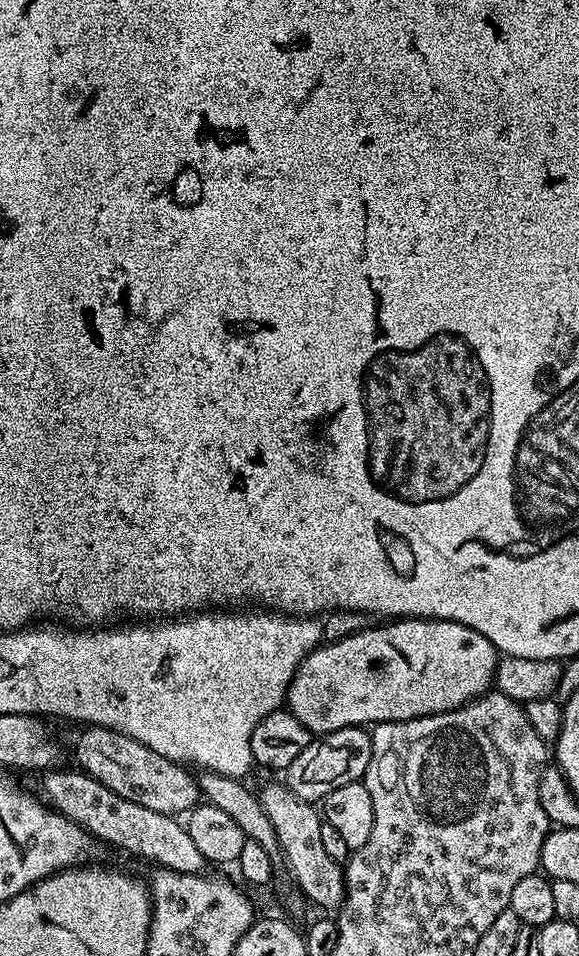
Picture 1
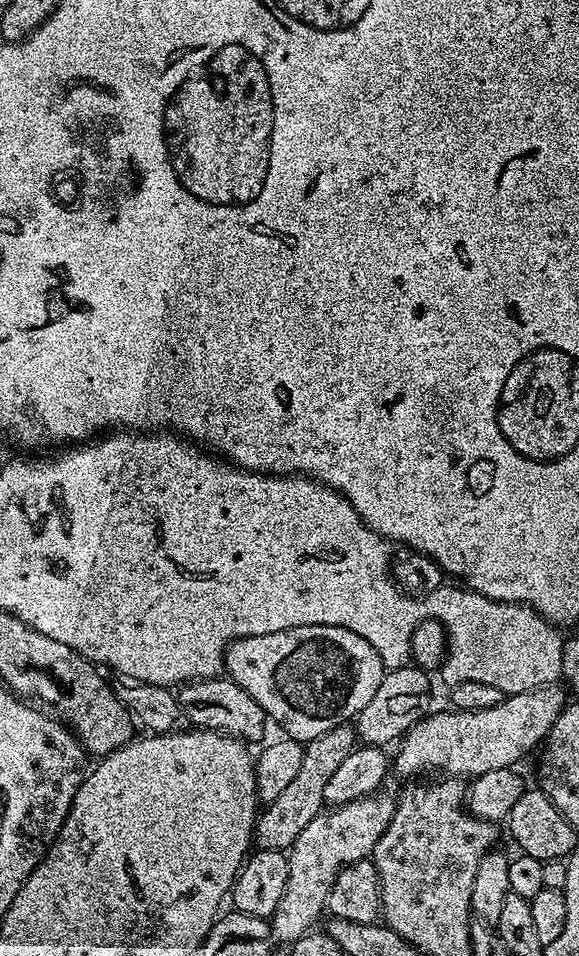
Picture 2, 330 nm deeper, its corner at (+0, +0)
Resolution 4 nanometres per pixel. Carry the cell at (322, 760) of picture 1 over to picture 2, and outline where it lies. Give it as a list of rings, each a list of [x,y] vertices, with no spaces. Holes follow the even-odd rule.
[[[405,666],[385,671],[374,698],[370,698],[370,702],[366,702],[364,709],[356,715],[354,727],[357,741],[364,746],[389,746],[388,744],[392,743],[395,745],[419,720],[429,715],[433,705],[431,706],[432,684],[428,681],[428,676],[429,673],[419,666]]]

